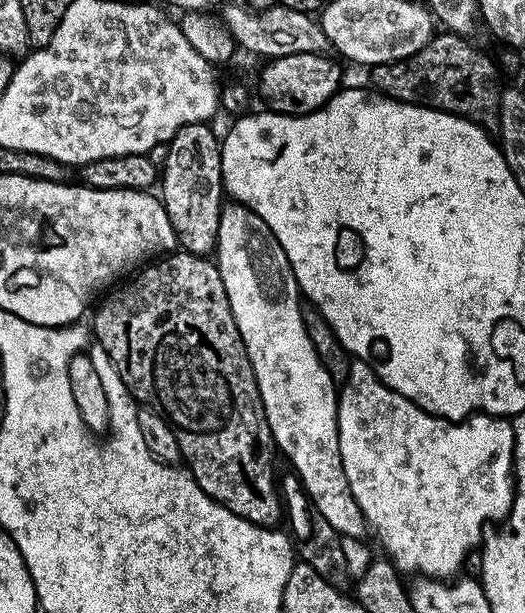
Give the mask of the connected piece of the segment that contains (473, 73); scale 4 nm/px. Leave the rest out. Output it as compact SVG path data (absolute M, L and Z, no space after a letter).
M434 33L433 39L411 57L372 67L372 89L414 101L424 99L424 103L445 106L449 113L471 120L476 126L496 127L503 89L502 83L497 83L499 66L469 41L468 37L455 33Z

